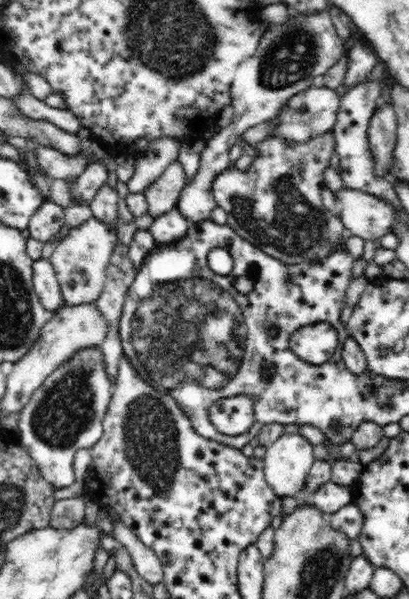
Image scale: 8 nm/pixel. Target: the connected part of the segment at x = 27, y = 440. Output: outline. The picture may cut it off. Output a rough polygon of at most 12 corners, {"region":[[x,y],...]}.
{"region":[[101,349],[54,369],[16,415],[55,489],[102,437],[112,391]]}

